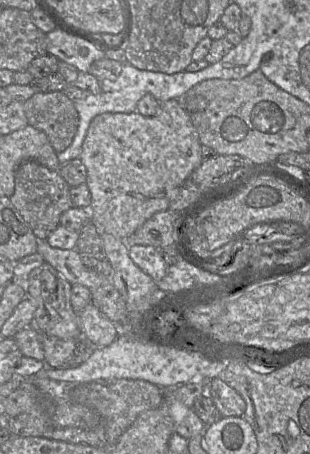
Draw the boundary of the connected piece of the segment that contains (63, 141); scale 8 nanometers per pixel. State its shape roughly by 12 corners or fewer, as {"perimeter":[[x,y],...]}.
{"perimeter":[[64,92],[24,102],[29,125],[57,153],[73,142],[76,105]]}

